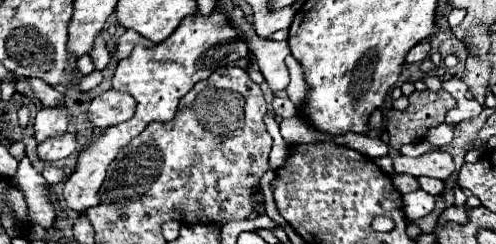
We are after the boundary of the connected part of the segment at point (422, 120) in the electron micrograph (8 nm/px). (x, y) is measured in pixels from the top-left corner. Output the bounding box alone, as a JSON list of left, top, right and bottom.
[387,91,455,149]

